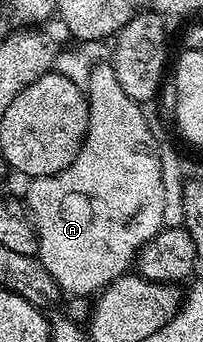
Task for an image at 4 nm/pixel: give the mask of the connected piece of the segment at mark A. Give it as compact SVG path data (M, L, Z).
M99 61L91 67L84 94L88 103L88 129L84 141L80 145L80 153L76 153L76 157L72 161L72 165L68 165L68 169L64 169L55 175L30 179L28 183L30 188L27 189L26 195L24 194L26 209L30 213L30 219L34 222L34 228L38 234L38 254L36 258L44 265L44 269L48 269L48 273L52 273L52 277L58 282L59 292L70 297L93 296L95 293L101 292L102 288L107 287L112 281L116 281L120 276L127 274L135 266L138 250L148 241L152 241L152 237L156 237L156 233L162 230L164 221L164 184L161 180L160 153L158 151L160 139L154 136L154 131L150 128L145 113L142 112L145 111L143 104L138 103L132 97L128 97L128 93L124 93L120 81L116 81L113 66L106 61Z

